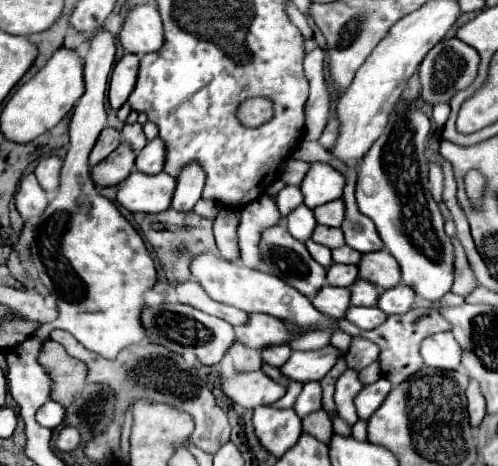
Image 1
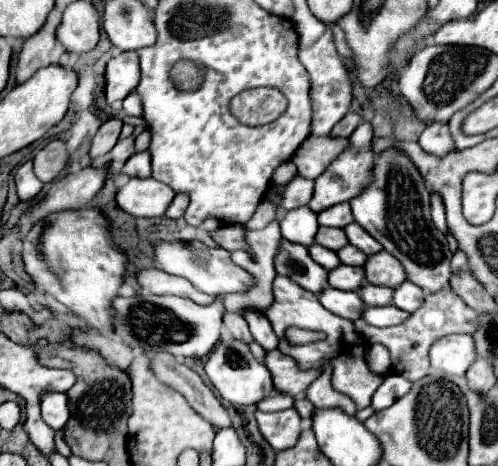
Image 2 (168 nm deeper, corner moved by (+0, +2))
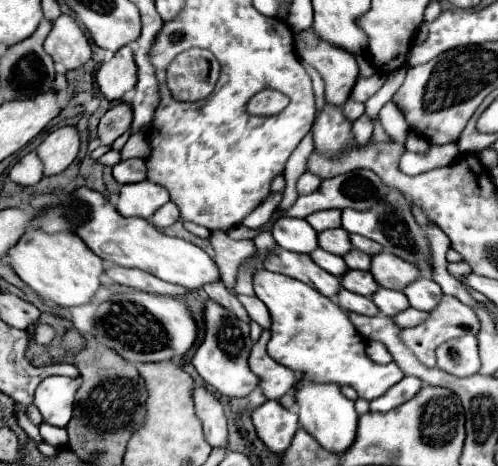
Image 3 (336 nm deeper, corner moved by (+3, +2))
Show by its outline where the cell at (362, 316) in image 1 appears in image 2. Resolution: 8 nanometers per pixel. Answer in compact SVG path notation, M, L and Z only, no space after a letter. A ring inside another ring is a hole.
M372 306L364 308L362 318L372 326L396 326L408 318L406 312L400 312L396 306Z

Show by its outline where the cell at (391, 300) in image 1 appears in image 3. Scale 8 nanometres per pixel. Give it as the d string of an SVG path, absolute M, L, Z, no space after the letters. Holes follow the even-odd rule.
M425 276L419 278L419 280L415 280L413 284L409 284L403 292L407 294L407 298L409 298L409 302L411 302L413 308L427 310L427 312L433 310L439 304L441 296L443 296L439 284L433 282L431 278L425 278Z

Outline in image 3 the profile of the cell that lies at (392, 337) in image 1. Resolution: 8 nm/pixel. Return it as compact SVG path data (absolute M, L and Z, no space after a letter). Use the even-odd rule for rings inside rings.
M443 296L441 298L441 304L431 312L429 320L425 320L425 324L419 324L419 326L413 326L413 328L405 328L401 332L401 340L407 344L407 348L425 364L425 366L435 366L435 350L439 344L451 340L451 338L459 338L459 336L465 336L465 334L477 334L479 332L479 320L477 320L477 314L457 302L453 296Z

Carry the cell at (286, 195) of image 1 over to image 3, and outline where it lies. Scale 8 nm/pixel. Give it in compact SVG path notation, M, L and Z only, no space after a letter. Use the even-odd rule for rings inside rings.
M305 172L305 174L297 180L297 192L299 192L299 194L311 194L311 192L315 192L315 190L319 188L321 182L323 182L323 180L321 180L319 176L313 176L311 172Z

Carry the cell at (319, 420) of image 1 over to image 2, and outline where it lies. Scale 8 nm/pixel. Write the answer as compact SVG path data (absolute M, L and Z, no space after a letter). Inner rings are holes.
M296 398L294 408L298 410L300 418L304 418L304 420L312 420L312 412L316 410L316 408L314 408L314 404L312 404L308 398Z

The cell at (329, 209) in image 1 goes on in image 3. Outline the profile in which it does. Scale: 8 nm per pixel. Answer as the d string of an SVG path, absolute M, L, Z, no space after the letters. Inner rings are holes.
M315 212L307 218L307 222L317 230L317 232L325 232L331 228L339 228L341 226L341 212Z

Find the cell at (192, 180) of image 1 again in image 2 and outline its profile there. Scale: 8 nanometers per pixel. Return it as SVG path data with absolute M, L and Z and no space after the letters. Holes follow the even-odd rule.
M184 192L178 194L178 196L172 200L170 208L166 210L166 216L168 216L168 218L180 218L180 216L186 212L188 204L190 204L190 196L184 194Z

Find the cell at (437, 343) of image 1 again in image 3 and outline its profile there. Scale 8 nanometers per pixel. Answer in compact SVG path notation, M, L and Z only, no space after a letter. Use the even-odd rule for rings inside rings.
M461 336L449 340L437 348L437 366L453 376L473 376L481 368L479 352L477 352L477 338L475 336Z

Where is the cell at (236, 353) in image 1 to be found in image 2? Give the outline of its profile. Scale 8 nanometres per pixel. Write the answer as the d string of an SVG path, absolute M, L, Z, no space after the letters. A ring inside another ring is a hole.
M224 314L224 326L228 328L228 332L232 334L232 338L244 342L244 344L252 344L252 334L248 330L248 324L244 320L242 314Z

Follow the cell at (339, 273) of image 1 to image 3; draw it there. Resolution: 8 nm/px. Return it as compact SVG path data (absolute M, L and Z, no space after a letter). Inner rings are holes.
M349 270L345 276L341 276L343 288L361 296L373 296L373 292L377 292L379 284L373 278L371 272L361 272L361 270Z

